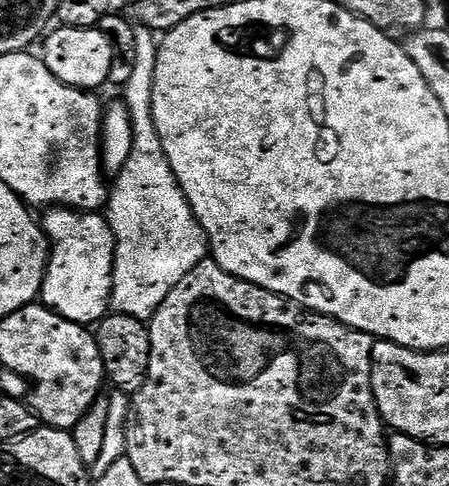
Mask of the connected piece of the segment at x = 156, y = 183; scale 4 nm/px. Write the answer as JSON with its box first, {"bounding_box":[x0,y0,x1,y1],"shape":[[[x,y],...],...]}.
{"bounding_box":[104,25,208,321],"shape":[[[141,25],[135,26],[134,32],[136,66],[124,88],[124,102],[131,115],[132,151],[113,180],[104,214],[114,234],[111,308],[119,315],[148,321],[164,297],[207,258],[208,240],[176,181],[176,173],[172,173],[172,165],[168,165],[168,153],[164,153],[160,133],[156,133],[152,113],[152,85],[158,56],[155,32]]]}

